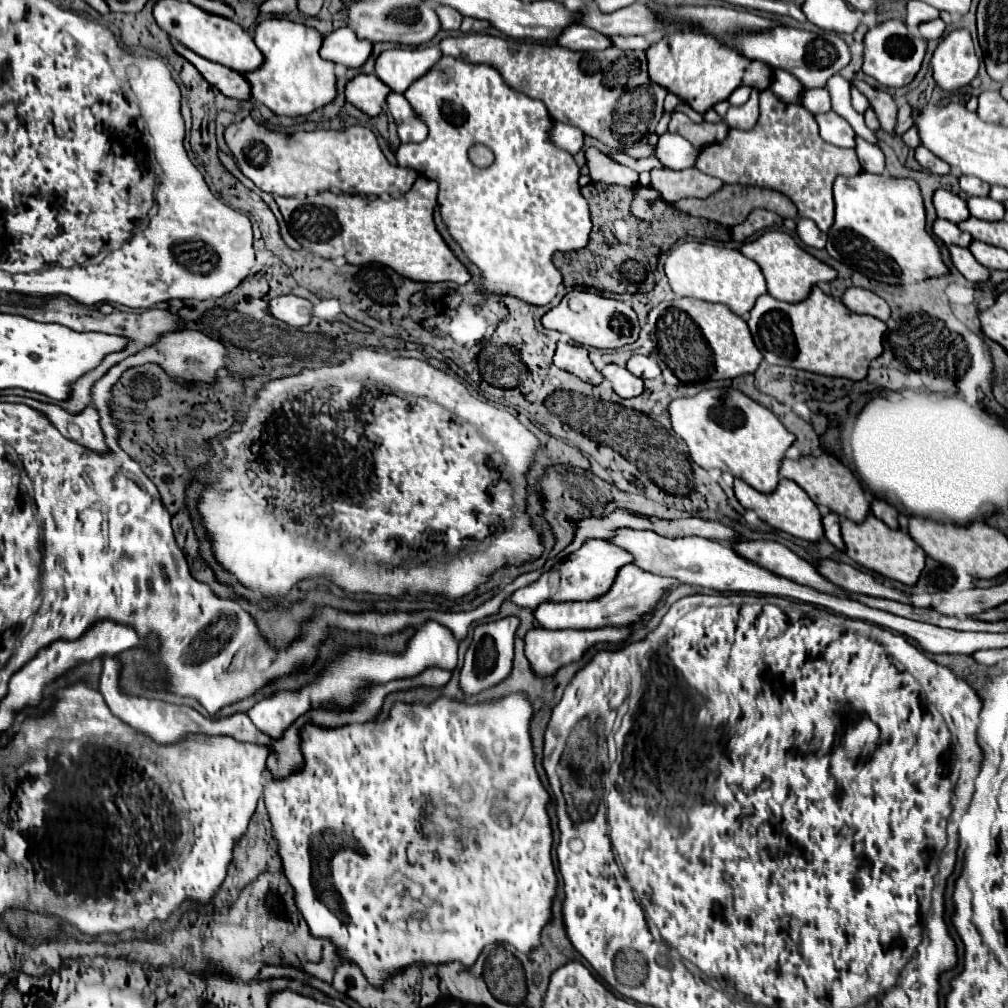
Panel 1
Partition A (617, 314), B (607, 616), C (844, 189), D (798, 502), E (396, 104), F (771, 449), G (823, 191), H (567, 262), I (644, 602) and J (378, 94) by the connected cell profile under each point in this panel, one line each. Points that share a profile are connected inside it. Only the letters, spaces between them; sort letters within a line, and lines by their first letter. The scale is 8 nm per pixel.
A
B I
C
D
E
F
G
H
J

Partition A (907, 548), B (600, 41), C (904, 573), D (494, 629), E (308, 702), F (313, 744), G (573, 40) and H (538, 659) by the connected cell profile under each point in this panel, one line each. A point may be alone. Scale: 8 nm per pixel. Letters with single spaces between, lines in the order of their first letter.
A C
B G
D
E
F
H

